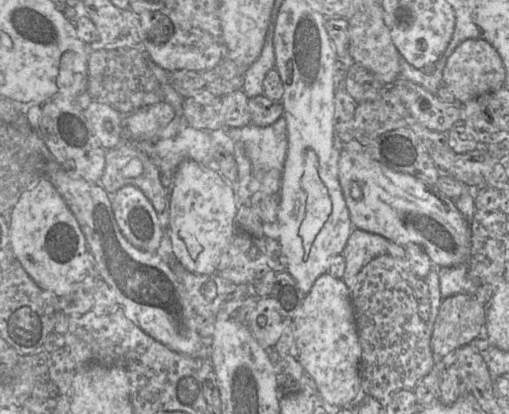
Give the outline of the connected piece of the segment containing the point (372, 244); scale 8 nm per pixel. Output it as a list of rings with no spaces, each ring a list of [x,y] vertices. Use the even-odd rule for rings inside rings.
[[[353,228],[342,256],[345,259],[345,270],[342,280],[349,290],[354,286],[356,275],[361,268],[373,258],[387,254],[389,241],[378,234]]]

